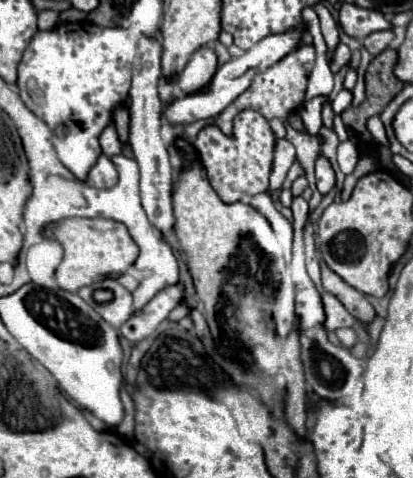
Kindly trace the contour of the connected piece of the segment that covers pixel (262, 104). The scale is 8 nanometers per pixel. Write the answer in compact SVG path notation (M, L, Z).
M301 45L299 49L291 51L291 53L285 55L279 63L275 63L275 65L271 65L269 69L261 71L261 73L253 79L251 87L249 87L245 93L241 93L241 95L225 109L225 113L221 113L221 115L217 117L215 125L217 125L225 135L231 135L231 119L233 119L237 113L245 111L245 109L253 109L253 111L261 113L267 121L271 121L271 119L275 119L275 117L281 119L281 121L285 121L291 111L295 111L297 107L301 107L301 105L305 103L307 77L309 77L309 73L311 73L313 63L315 63L315 47L313 47L313 45Z

